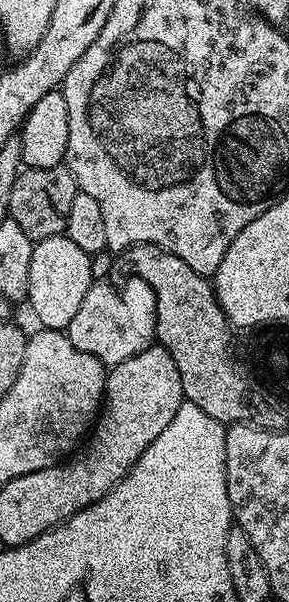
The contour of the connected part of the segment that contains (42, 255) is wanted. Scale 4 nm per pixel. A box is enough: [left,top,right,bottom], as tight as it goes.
[27,233,94,331]

